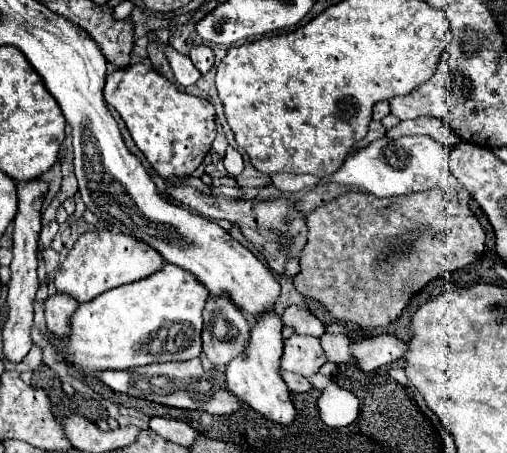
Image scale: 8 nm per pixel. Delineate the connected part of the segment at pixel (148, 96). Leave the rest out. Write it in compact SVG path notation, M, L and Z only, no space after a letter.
M131 64L109 74L105 102L121 114L137 148L161 178L189 176L203 162L215 140L215 108L211 102L181 92L161 72L145 64Z

